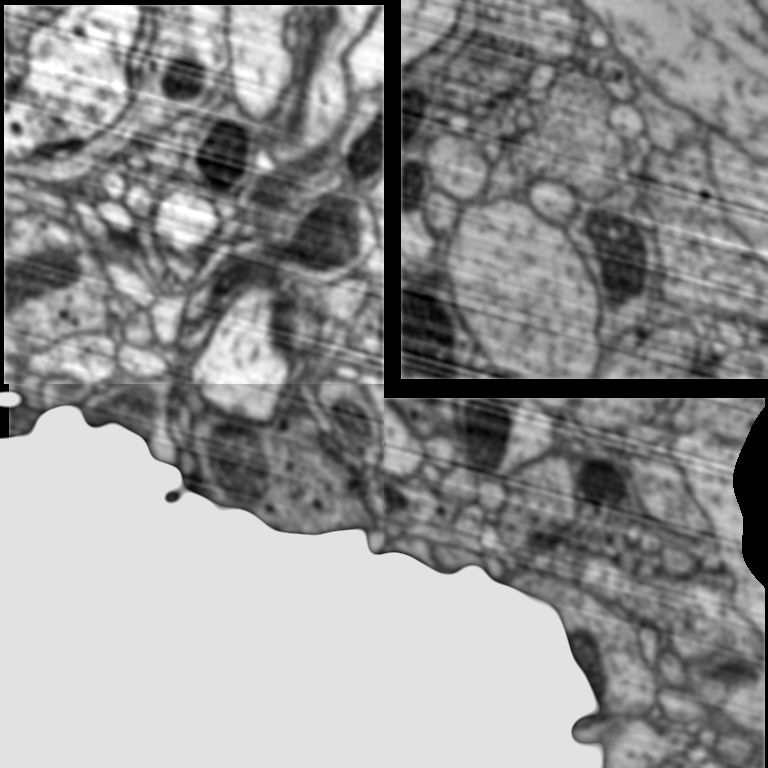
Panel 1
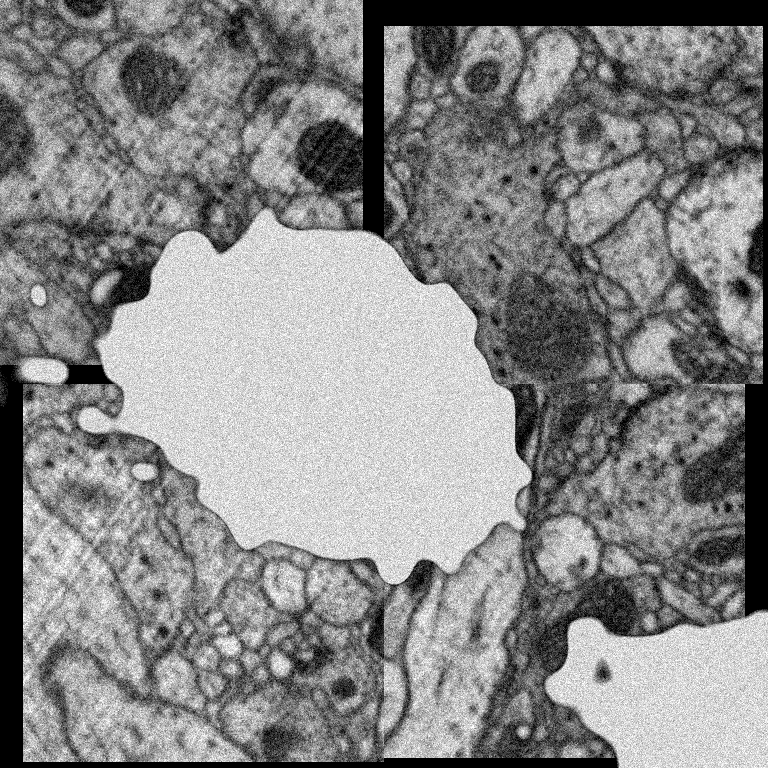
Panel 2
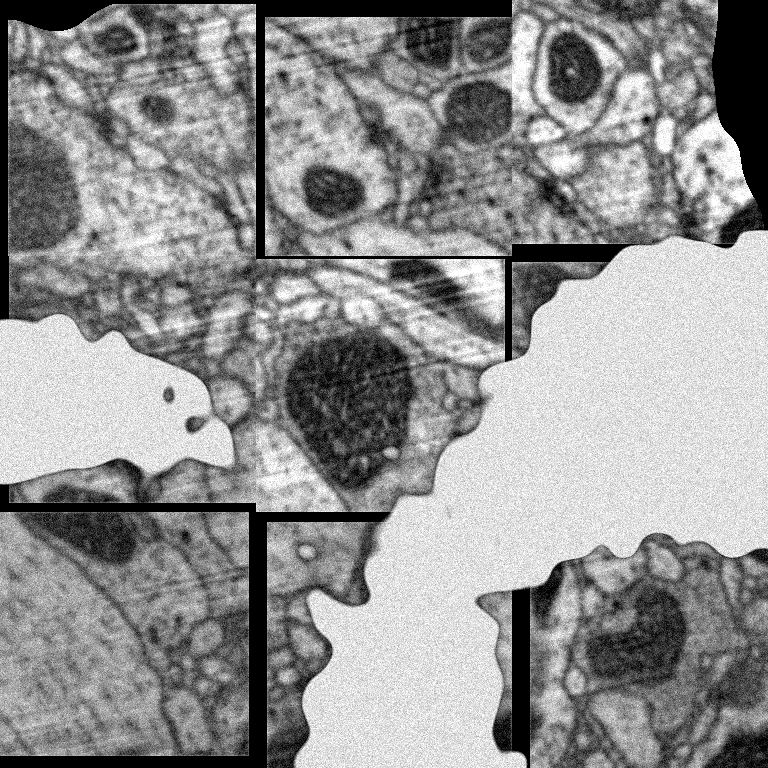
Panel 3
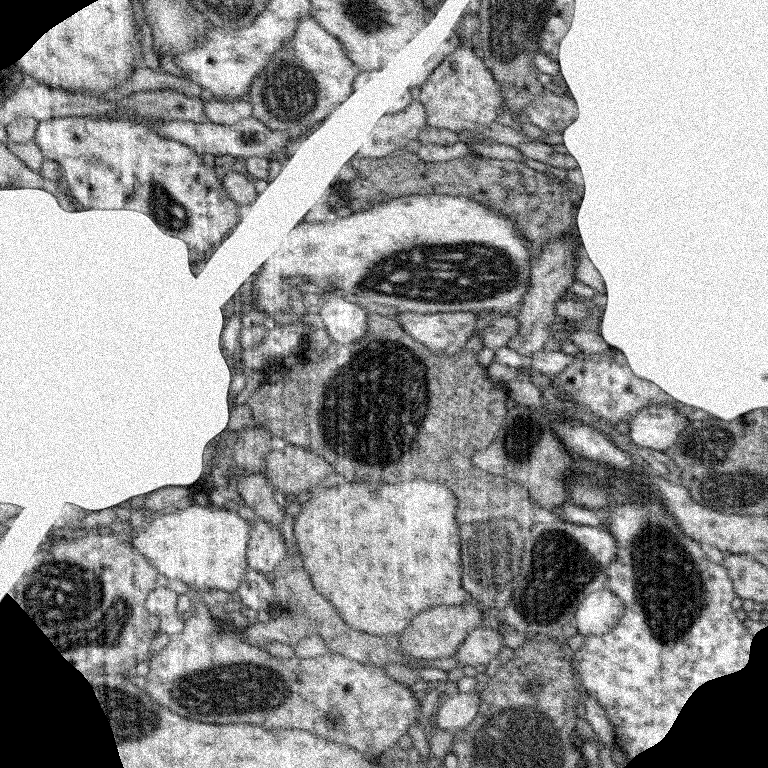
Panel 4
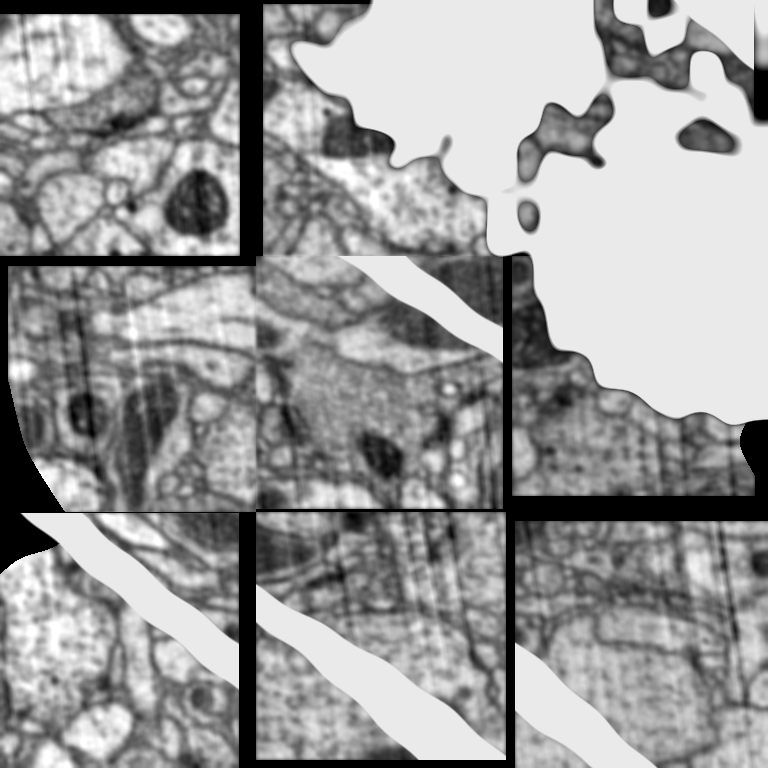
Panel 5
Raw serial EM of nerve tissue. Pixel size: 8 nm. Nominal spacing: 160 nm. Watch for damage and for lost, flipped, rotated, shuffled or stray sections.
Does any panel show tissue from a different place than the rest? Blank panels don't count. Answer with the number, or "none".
none

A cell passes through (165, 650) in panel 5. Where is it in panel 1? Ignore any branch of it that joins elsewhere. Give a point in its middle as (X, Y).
(554, 203)

